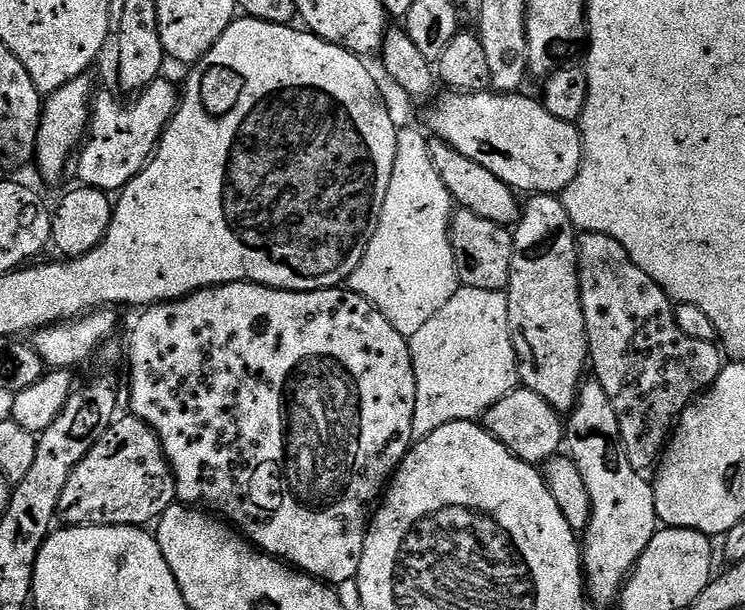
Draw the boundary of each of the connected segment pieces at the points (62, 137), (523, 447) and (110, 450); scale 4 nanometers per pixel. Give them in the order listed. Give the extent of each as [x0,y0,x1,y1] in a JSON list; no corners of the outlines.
[[34,74,94,184],[482,386,566,466],[58,415,177,528]]

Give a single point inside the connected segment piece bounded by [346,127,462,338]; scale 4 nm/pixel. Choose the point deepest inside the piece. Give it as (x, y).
(408, 273)

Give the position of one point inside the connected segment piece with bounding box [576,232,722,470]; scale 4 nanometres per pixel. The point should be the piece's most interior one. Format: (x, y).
(650, 371)

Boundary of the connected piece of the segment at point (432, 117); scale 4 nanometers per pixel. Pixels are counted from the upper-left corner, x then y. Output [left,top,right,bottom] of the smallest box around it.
[427,90,584,196]

